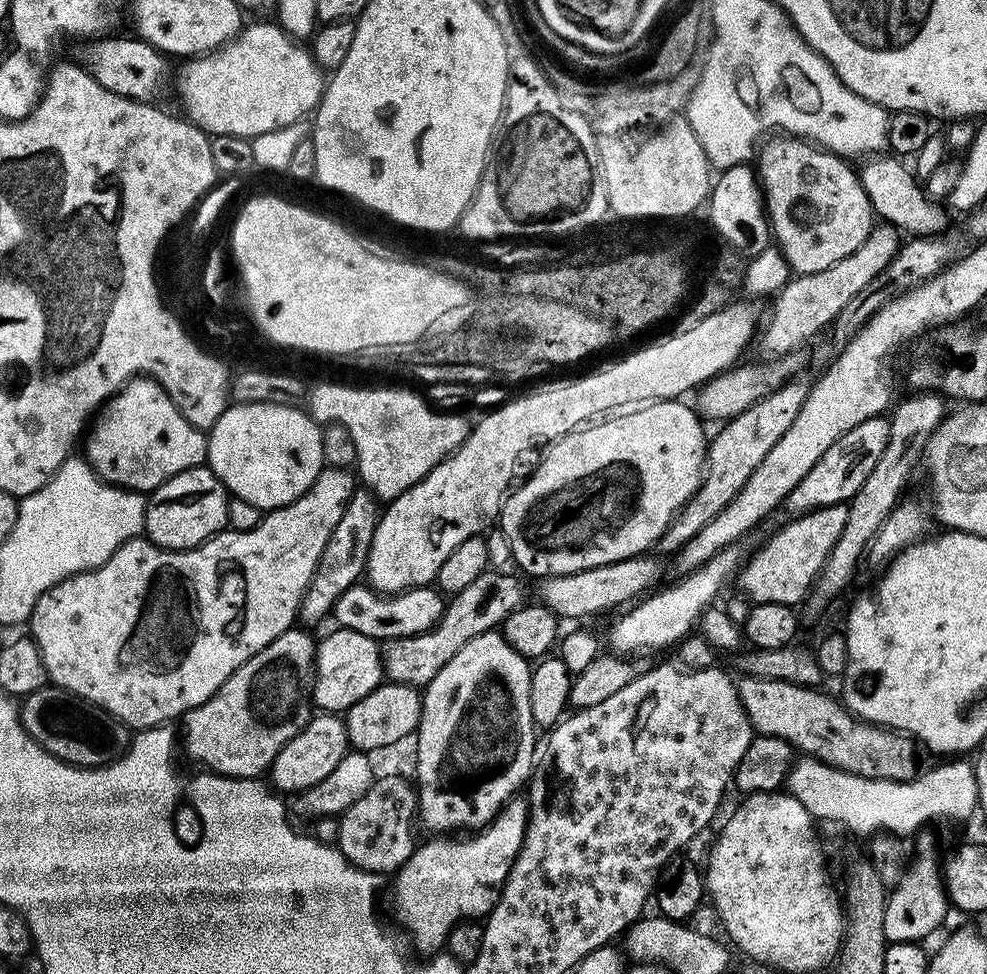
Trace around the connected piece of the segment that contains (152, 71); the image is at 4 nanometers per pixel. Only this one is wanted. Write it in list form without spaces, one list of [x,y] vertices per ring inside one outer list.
[[[107,35],[105,38],[92,38],[88,46],[81,50],[79,63],[106,90],[114,94],[128,96],[132,100],[151,101],[164,82],[167,57],[150,46],[145,40],[128,36]]]

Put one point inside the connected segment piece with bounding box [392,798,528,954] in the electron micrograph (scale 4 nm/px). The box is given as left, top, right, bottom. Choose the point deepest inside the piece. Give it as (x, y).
(446, 881)

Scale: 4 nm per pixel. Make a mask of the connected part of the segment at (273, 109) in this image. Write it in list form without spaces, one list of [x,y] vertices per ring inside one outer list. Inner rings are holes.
[[[271,22],[272,24],[252,24],[241,27],[239,34],[230,41],[229,44],[223,44],[222,47],[216,49],[214,52],[206,52],[202,56],[194,56],[183,61],[184,64],[180,68],[180,73],[176,76],[176,88],[180,91],[180,100],[184,103],[183,115],[187,117],[191,123],[195,124],[197,128],[203,128],[205,132],[211,134],[213,137],[218,135],[236,135],[251,138],[253,136],[261,136],[270,130],[278,130],[285,128],[291,124],[303,121],[304,115],[311,113],[316,105],[320,103],[321,96],[324,95],[326,87],[326,76],[322,71],[316,59],[312,57],[311,51],[303,43],[297,42],[293,37],[289,36],[287,32],[280,29],[279,23]]]

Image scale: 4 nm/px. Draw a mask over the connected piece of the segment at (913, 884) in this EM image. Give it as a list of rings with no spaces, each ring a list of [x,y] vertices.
[[[930,830],[921,831],[916,837],[916,848],[913,847],[916,858],[907,863],[904,874],[900,878],[900,882],[895,888],[889,891],[888,902],[886,908],[885,925],[883,932],[889,943],[915,943],[921,942],[934,929],[941,927],[947,912],[950,912],[950,901],[947,897],[947,889],[944,886],[942,866],[940,857],[938,858],[938,850],[936,848],[936,840]]]

